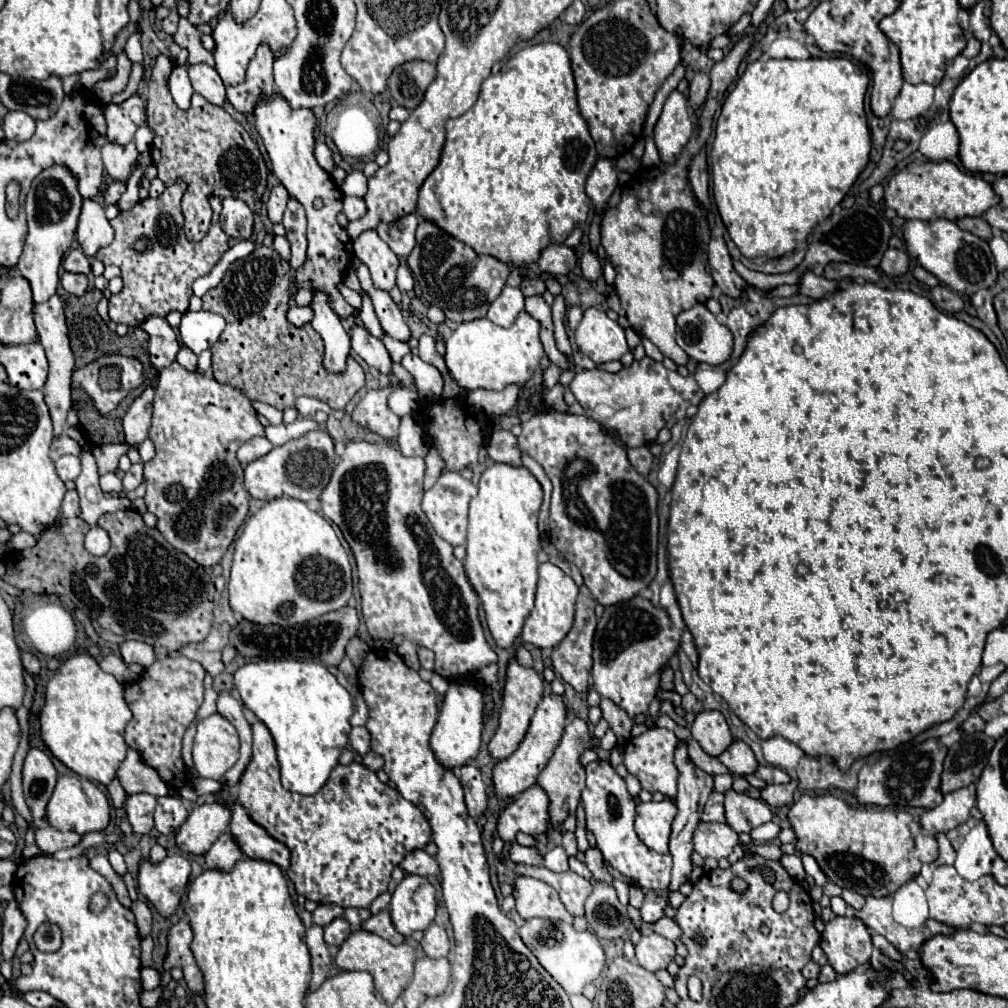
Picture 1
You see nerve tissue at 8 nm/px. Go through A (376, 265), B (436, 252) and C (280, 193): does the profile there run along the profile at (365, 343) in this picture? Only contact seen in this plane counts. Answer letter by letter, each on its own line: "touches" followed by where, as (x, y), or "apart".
A: apart
B: apart
C: apart

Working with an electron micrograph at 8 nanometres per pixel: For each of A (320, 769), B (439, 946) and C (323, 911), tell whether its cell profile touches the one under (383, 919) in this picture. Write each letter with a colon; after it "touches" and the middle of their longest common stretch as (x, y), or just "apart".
A: apart
B: apart
C: apart

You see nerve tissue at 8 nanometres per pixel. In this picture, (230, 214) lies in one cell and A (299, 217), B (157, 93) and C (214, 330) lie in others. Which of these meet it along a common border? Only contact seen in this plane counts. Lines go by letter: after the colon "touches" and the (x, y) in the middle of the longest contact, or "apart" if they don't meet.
A: apart
B: touches (238, 198)
C: apart

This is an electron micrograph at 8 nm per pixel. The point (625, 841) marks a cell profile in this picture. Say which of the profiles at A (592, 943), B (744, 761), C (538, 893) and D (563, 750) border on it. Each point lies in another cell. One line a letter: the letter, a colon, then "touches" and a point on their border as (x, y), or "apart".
A: apart
B: apart
C: apart
D: touches (583, 784)

